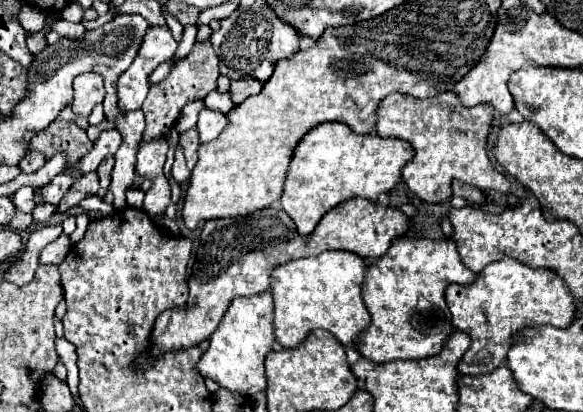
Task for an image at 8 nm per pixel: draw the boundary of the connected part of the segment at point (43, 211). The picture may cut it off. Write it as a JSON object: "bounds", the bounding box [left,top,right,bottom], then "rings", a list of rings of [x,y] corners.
{"bounds":[32,205,58,221],"rings":[[[40,205],[40,207],[36,207],[34,211],[32,211],[32,215],[34,215],[34,219],[36,221],[46,221],[46,219],[50,219],[54,213],[58,211],[58,207],[56,205]]]}

